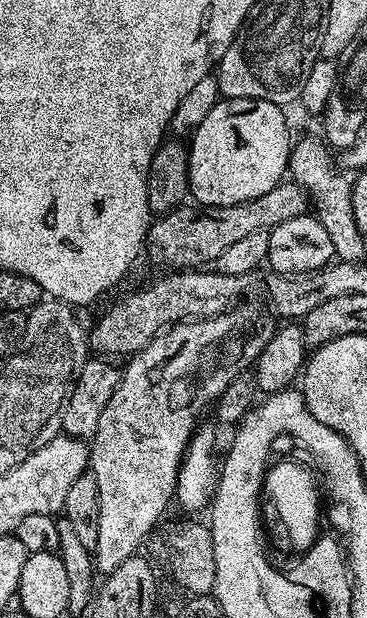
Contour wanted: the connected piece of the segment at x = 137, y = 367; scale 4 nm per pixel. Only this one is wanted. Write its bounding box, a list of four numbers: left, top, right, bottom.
[89,305,274,574]

